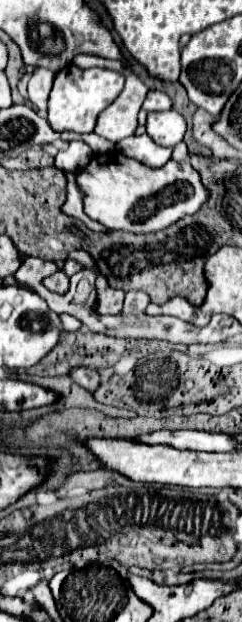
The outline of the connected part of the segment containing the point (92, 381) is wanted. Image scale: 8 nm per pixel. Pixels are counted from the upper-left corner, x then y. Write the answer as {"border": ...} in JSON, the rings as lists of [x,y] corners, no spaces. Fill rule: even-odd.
{"border":[[[79,367],[77,371],[73,371],[71,379],[73,379],[75,383],[79,383],[81,387],[85,387],[87,391],[91,391],[91,393],[95,393],[97,387],[101,385],[99,373],[97,373],[95,369],[87,369],[87,367]]]}

